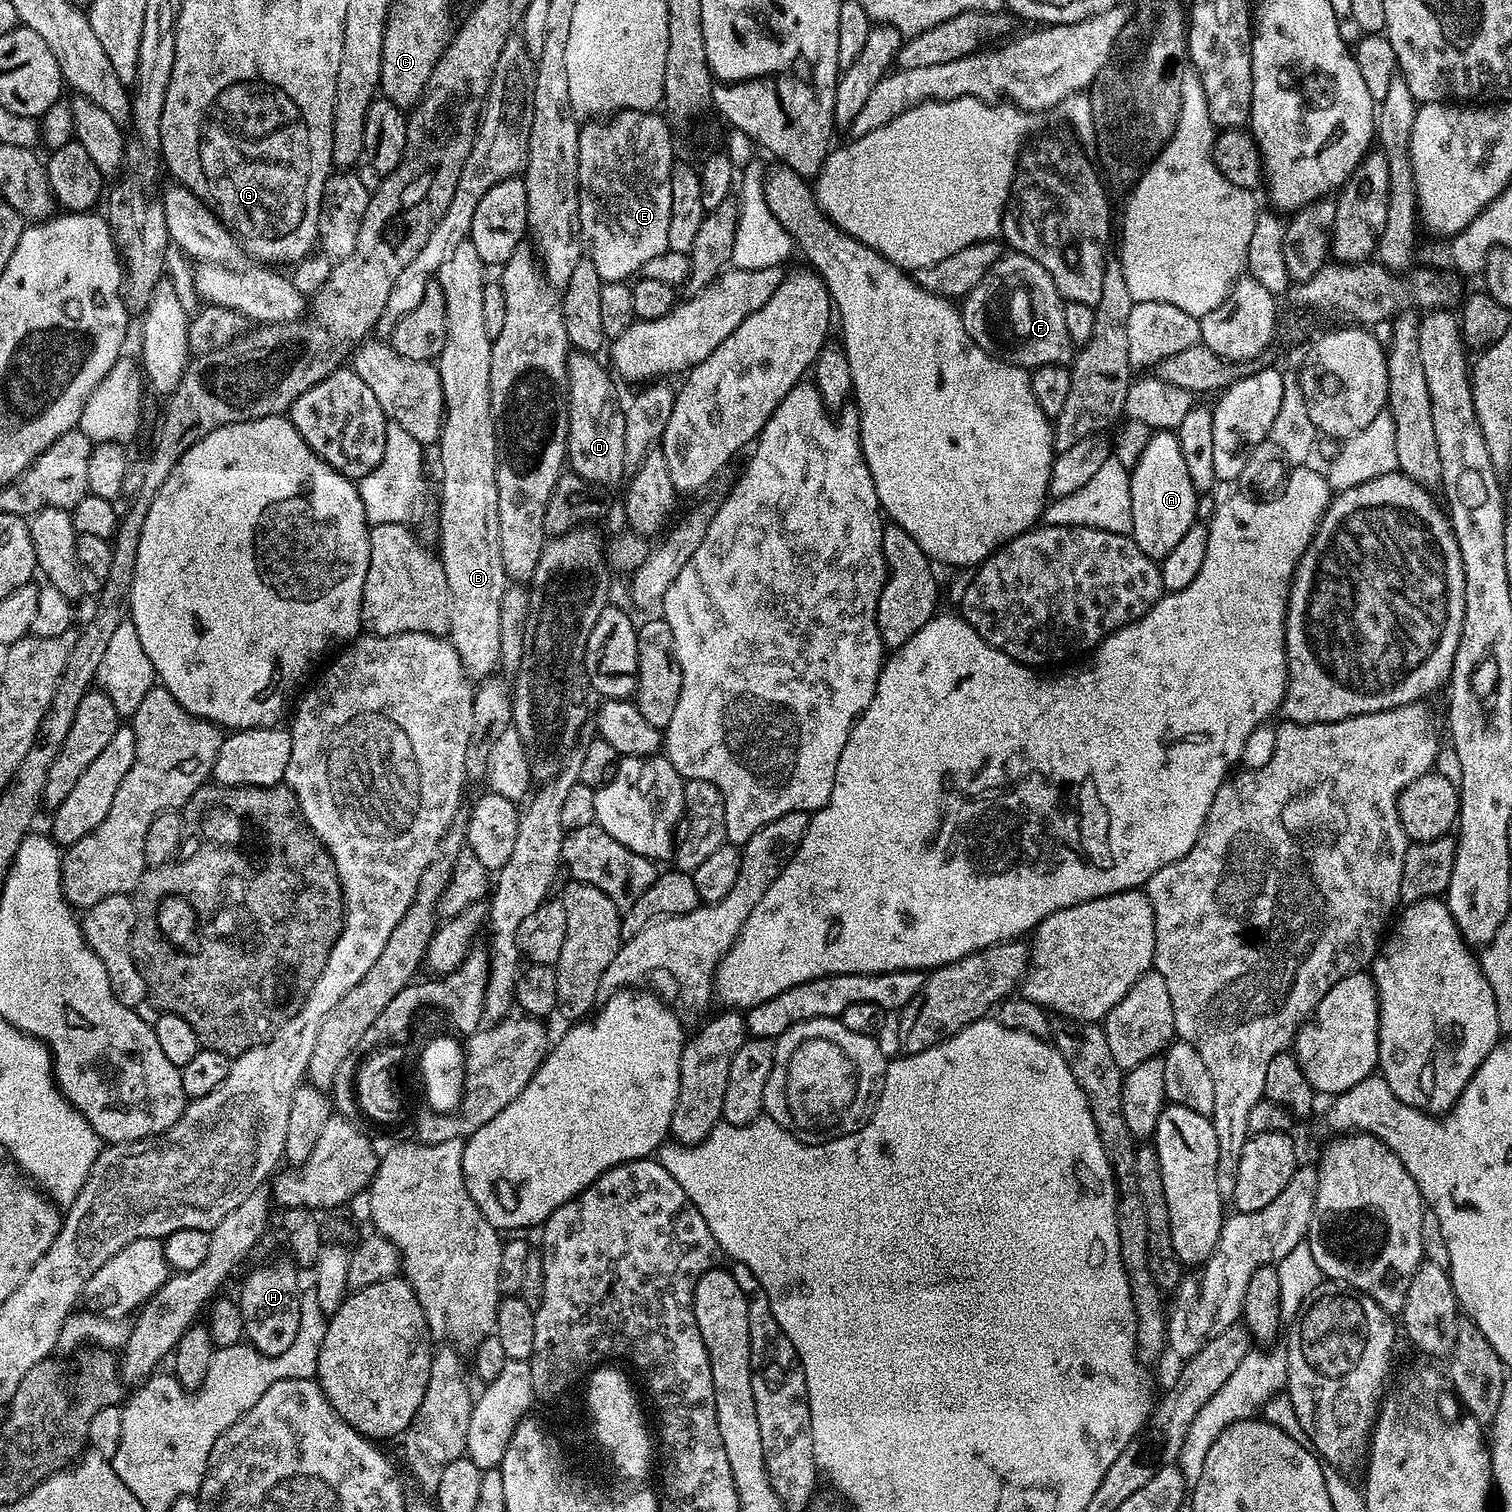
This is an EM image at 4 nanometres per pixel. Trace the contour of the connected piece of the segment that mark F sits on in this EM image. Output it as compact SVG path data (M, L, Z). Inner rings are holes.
M1009 251L1001 255L994 266L974 286L974 290L963 297L962 315L964 325L979 348L991 349L995 355L1020 368L1041 368L1047 364L1071 365L1074 359L1074 345L1066 331L1064 318L1065 301L1061 300L1054 286L1054 278L1034 258L1021 252ZM1000 292L1008 292L1008 324L1000 313Z

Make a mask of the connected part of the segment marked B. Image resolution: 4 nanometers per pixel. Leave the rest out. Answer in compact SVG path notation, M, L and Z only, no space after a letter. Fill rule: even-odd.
M471 238L458 242L450 250L446 262L437 270L434 280L442 286L442 294L446 294L446 346L442 346L438 357L440 369L440 381L444 391L444 425L440 431L438 449L440 448L440 524L438 523L438 559L446 570L446 586L450 590L450 626L448 636L462 662L465 672L473 681L479 682L493 675L500 667L499 660L499 614L503 592L507 590L510 583L508 575L502 566L502 550L498 542L498 478L496 477L496 417L492 414L492 399L490 398L490 354L492 353L492 342L490 334L486 334L486 313L482 310L482 294L486 283L486 265L482 257L478 255L478 249L474 247Z

